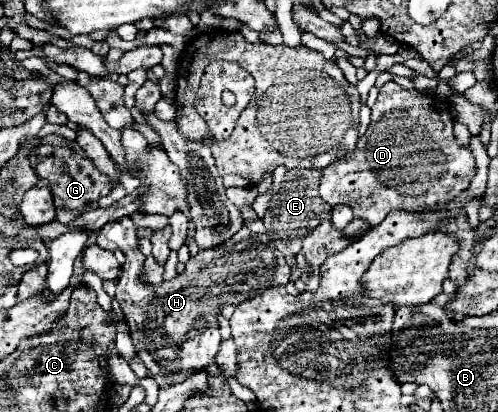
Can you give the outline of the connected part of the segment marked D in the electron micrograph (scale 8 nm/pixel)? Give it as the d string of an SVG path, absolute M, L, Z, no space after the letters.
M386 82L378 100L372 108L372 122L366 134L358 140L356 150L338 164L330 164L322 172L320 196L330 206L348 204L354 210L356 218L368 220L370 226L380 224L390 210L398 208L434 208L434 204L442 204L442 200L450 200L450 196L458 196L458 192L466 190L474 176L474 156L468 146L460 146L450 128L452 114L448 110L446 100L438 96L428 96L420 92L408 92L396 82Z

